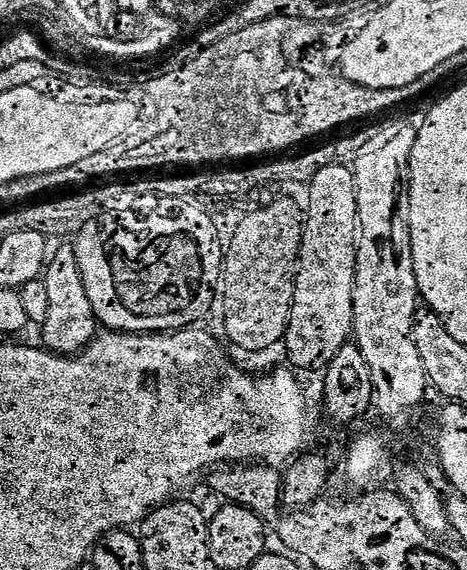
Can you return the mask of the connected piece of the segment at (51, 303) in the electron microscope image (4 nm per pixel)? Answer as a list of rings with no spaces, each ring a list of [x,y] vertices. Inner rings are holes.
[[[76,246],[61,247],[58,251],[56,248],[50,254],[45,264],[43,282],[47,289],[47,321],[40,324],[39,331],[44,350],[70,357],[86,350],[99,334],[99,322],[95,309],[91,309],[87,291],[83,289]]]

